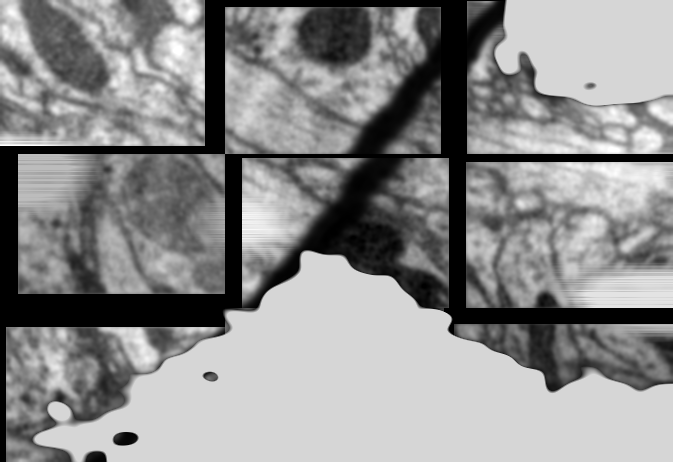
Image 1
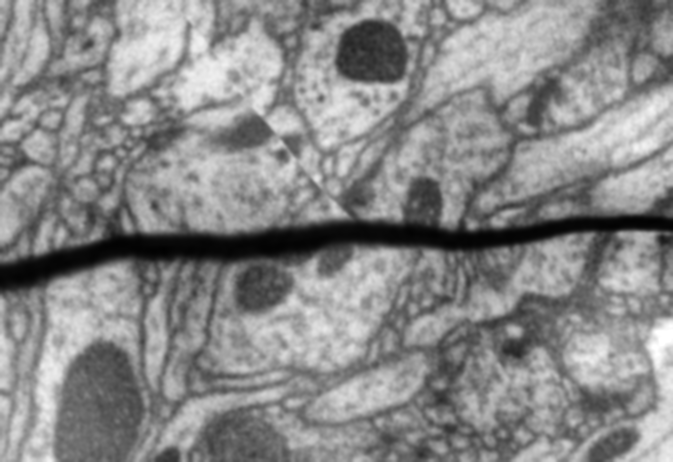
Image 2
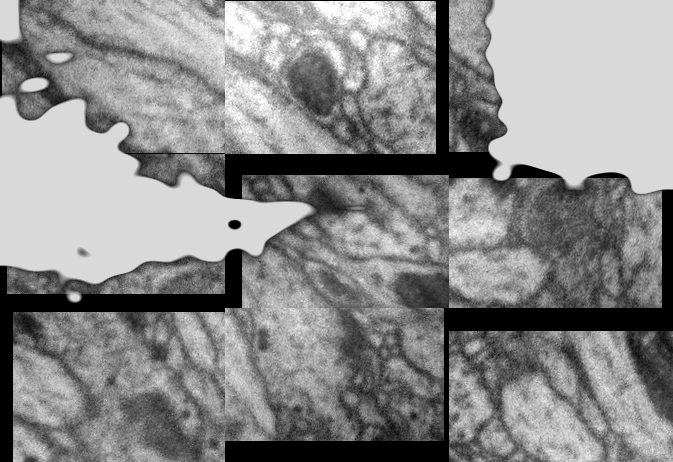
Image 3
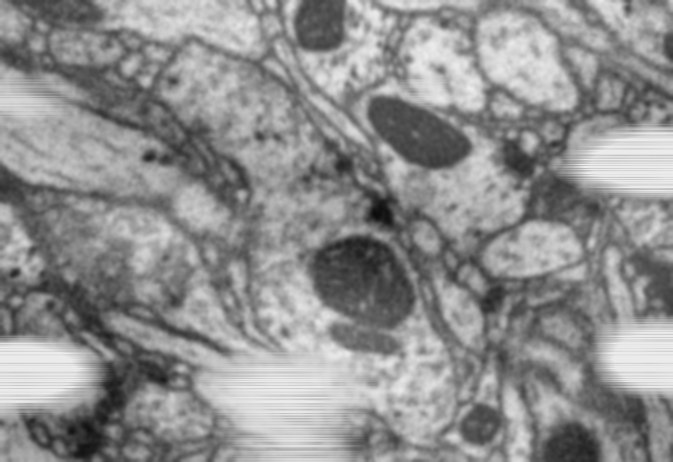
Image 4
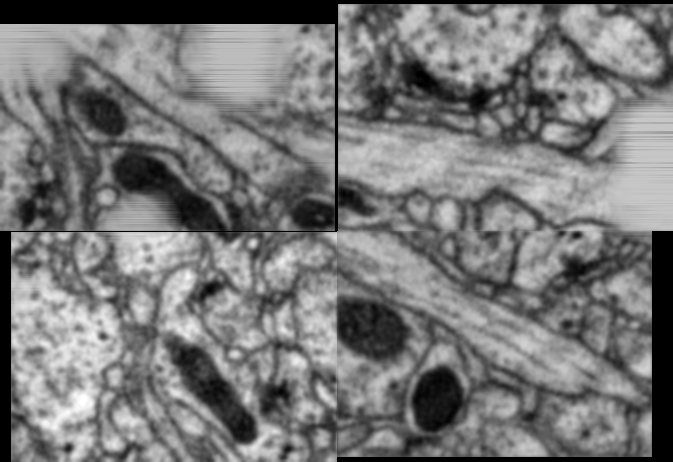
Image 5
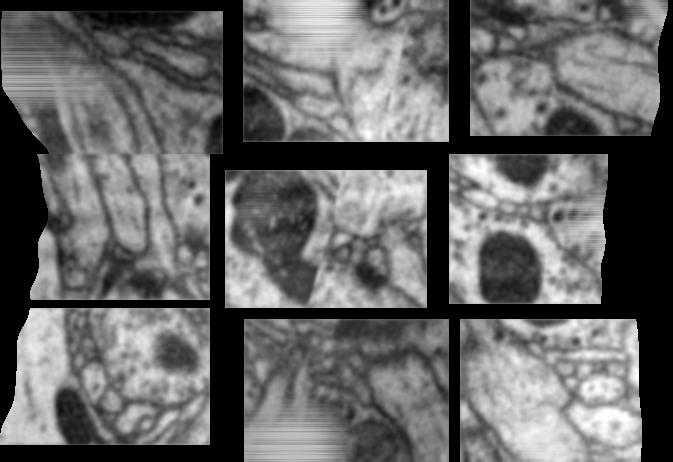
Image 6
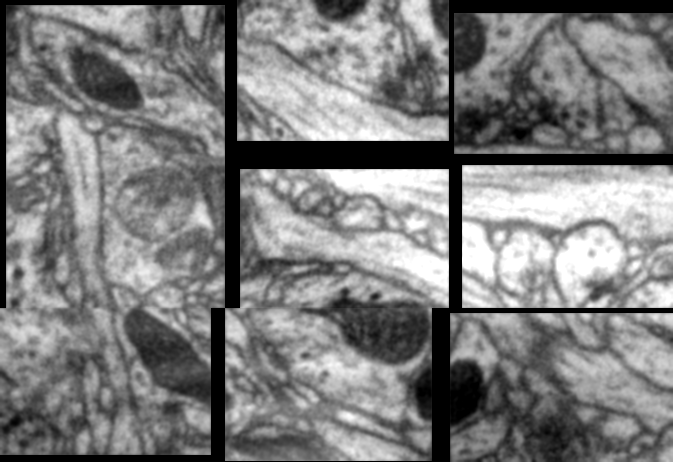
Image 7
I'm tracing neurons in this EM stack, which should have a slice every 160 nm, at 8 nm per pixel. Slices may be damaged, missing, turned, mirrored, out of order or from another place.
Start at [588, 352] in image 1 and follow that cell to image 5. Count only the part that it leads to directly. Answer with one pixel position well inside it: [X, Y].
[555, 242]

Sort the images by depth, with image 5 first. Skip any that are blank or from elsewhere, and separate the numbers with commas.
5, 7, 1, 6, 2, 4, 3

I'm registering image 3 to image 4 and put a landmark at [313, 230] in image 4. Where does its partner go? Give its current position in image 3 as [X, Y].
[102, 377]

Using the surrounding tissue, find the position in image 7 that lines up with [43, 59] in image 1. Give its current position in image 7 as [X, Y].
[68, 67]

